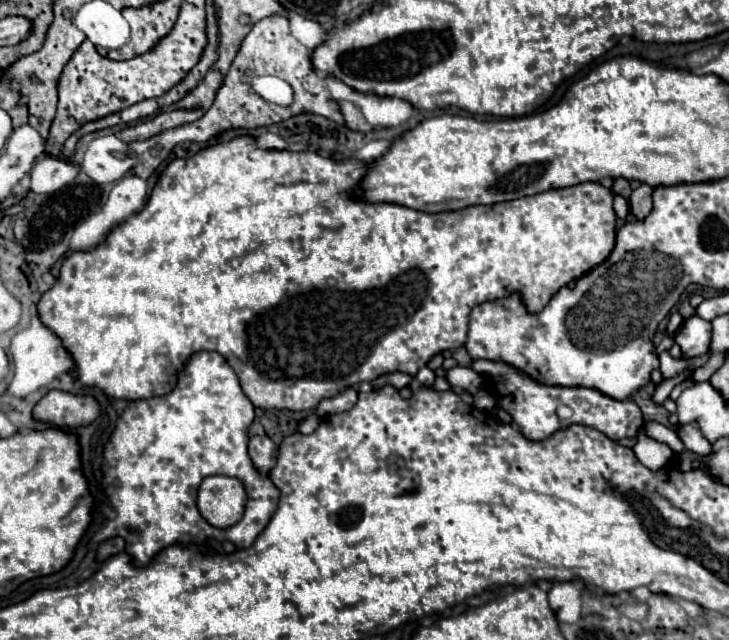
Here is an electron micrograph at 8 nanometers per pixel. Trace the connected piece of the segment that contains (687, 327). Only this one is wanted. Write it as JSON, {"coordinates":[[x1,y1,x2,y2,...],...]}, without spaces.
{"coordinates":[[692,316,682,322,674,336,674,342,682,350,682,358,696,358,708,354,712,342,712,324,700,316]]}

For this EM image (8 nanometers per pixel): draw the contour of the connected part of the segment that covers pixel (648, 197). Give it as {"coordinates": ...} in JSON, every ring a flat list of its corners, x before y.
{"coordinates":[[642,184,636,188,630,196,630,212,636,216,636,220,644,220,652,210,652,190,648,184]]}

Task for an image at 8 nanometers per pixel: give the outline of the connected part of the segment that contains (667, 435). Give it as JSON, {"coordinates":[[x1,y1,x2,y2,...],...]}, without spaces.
{"coordinates":[[648,420,648,422,646,422,646,434,652,436,654,440,658,440,658,442,668,444,676,454,680,454,680,452,684,450,684,444,682,444,680,438,676,436,676,432,674,432,672,428,662,426,662,424,656,422,656,420]]}

